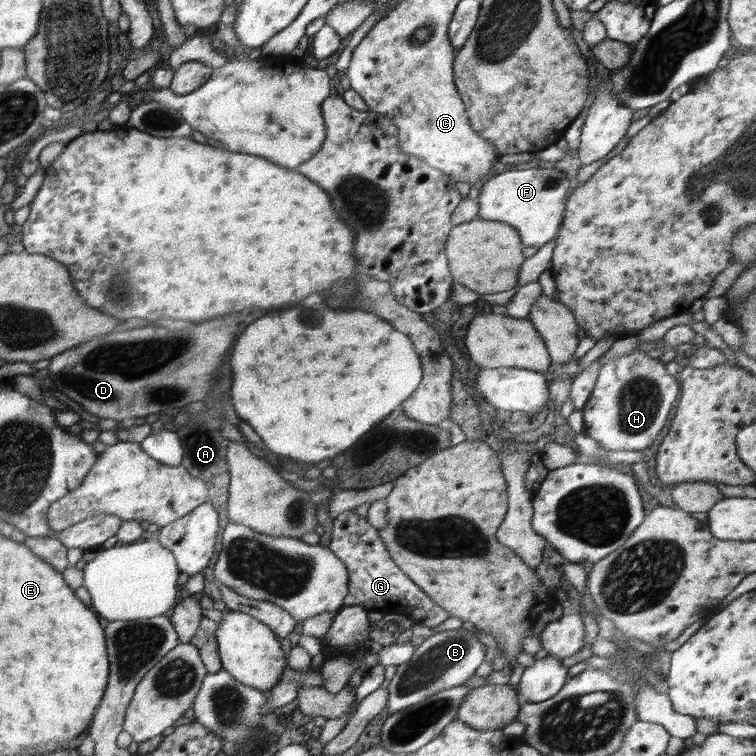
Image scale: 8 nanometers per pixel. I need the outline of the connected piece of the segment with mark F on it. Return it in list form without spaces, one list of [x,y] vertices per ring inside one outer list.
[[[511,166],[508,170],[493,174],[493,177],[484,181],[477,198],[477,218],[508,223],[516,228],[525,247],[540,248],[555,238],[560,230],[568,190],[570,180],[561,169],[534,167],[520,170],[519,166]]]

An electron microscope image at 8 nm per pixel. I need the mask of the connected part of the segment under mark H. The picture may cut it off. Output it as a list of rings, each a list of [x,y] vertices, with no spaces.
[[[638,348],[606,362],[601,366],[589,400],[581,409],[584,433],[605,450],[642,451],[650,447],[662,432],[670,407],[678,400],[681,386],[676,379],[659,358],[648,357],[648,353]]]

